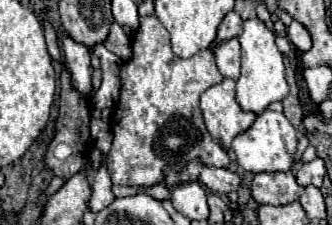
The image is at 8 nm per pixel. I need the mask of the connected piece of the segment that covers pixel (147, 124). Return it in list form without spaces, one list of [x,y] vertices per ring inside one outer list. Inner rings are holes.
[[[155,16],[141,18],[141,26],[137,34],[133,36],[133,56],[129,62],[121,66],[121,96],[119,106],[113,112],[113,148],[107,156],[107,170],[113,180],[113,184],[119,186],[133,186],[133,188],[149,188],[159,182],[163,182],[163,170],[183,170],[187,162],[199,160],[203,166],[215,166],[215,168],[227,168],[231,158],[227,150],[223,150],[217,142],[213,142],[211,134],[207,132],[199,108],[199,96],[219,84],[223,76],[219,74],[215,66],[215,56],[211,50],[197,52],[193,58],[179,58],[171,50],[169,34],[165,26]]]

